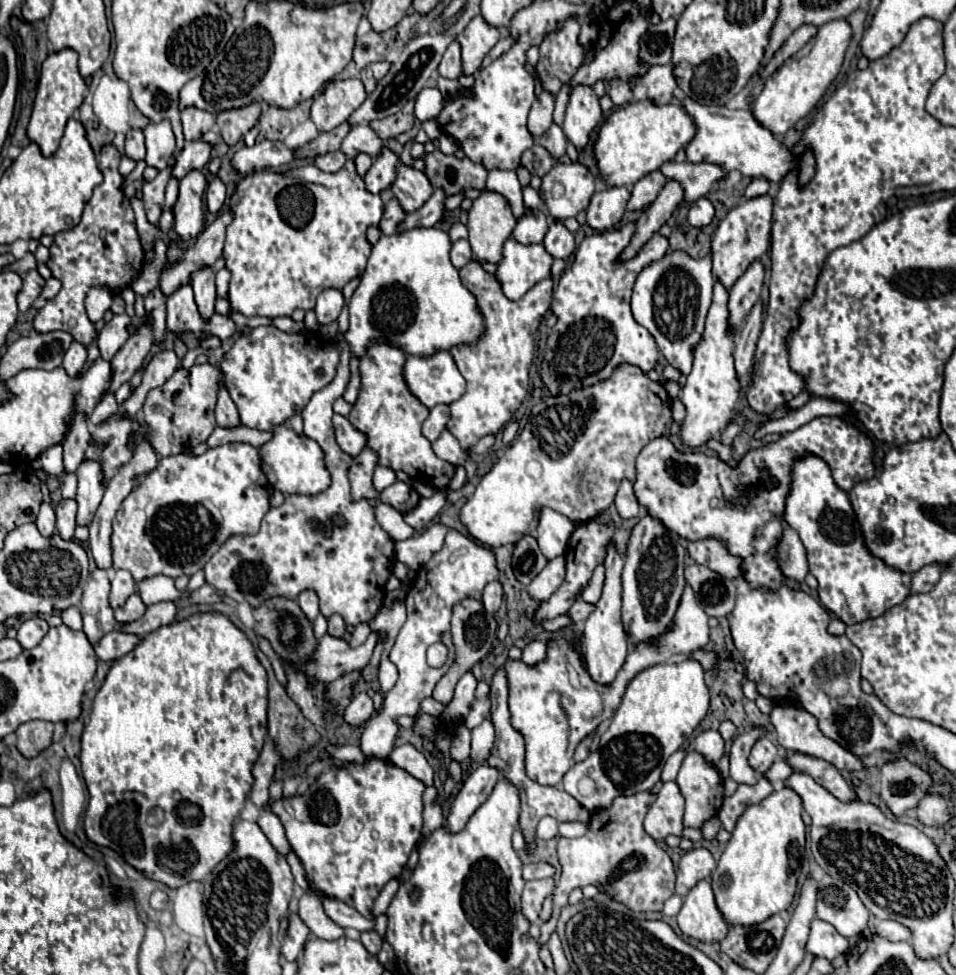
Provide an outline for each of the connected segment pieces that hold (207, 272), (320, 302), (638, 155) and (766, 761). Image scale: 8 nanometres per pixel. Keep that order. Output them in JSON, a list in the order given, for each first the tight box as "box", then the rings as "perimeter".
[{"box":[191,267,215,319],"perimeter":[[[199,267],[191,273],[191,285],[195,291],[195,303],[201,311],[201,315],[205,315],[205,319],[209,315],[213,315],[213,307],[215,307],[215,271],[213,267]]]},{"box":[315,289,345,325],"perimeter":[[[325,289],[317,297],[317,305],[315,305],[317,321],[321,325],[329,325],[329,323],[337,321],[343,305],[345,305],[345,297],[343,297],[341,289]]]},{"box":[593,99,693,187],"perimeter":[[[647,99],[627,103],[615,109],[597,133],[593,145],[597,169],[607,187],[631,187],[663,163],[671,161],[675,153],[693,139],[693,135],[693,121],[679,105],[653,105]]]},{"box":[749,737,777,773],"perimeter":[[[761,737],[761,739],[755,743],[755,747],[751,749],[749,765],[751,765],[757,773],[765,773],[765,771],[773,765],[775,755],[777,755],[775,745],[773,745],[767,737]]]}]

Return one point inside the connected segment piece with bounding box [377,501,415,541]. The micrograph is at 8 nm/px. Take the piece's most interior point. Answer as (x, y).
(392, 520)

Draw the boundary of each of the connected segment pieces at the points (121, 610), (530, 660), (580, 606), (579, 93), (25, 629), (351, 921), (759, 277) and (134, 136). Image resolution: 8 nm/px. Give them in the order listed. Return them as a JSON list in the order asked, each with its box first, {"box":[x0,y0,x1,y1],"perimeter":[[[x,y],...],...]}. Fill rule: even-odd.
[{"box":[115,593,147,623],"perimeter":[[[133,593],[127,599],[125,605],[121,605],[121,607],[115,609],[115,619],[117,619],[117,623],[131,623],[131,621],[139,619],[145,613],[145,609],[147,607],[145,607],[143,599],[139,597],[139,593]]]},{"box":[523,641,547,667],"perimeter":[[[533,641],[523,649],[523,663],[527,663],[529,667],[539,665],[545,659],[547,659],[547,645],[541,641]]]},{"box":[569,597,595,631],"perimeter":[[[577,597],[577,601],[575,601],[573,607],[569,609],[569,615],[571,615],[571,619],[573,619],[573,629],[581,631],[583,625],[585,625],[585,621],[587,621],[587,617],[593,613],[593,609],[595,609],[595,605],[585,603],[581,597]]]},{"box":[563,85,603,149],"perimeter":[[[589,85],[573,87],[573,91],[569,93],[563,131],[577,149],[583,149],[587,145],[589,135],[597,127],[601,117],[603,113],[601,113],[599,97],[595,95],[593,87]]]},{"box":[17,617,47,649],"perimeter":[[[33,617],[21,623],[21,627],[17,629],[17,641],[23,649],[33,649],[47,633],[47,621],[41,617]]]},{"box":[323,897,375,931],"perimeter":[[[325,897],[323,899],[323,907],[327,917],[337,923],[339,927],[353,927],[357,931],[375,931],[375,923],[365,919],[361,913],[357,913],[353,907],[345,905],[343,901],[337,901],[333,897]]]},{"box":[729,261,763,329],"perimeter":[[[757,261],[729,291],[729,325],[733,329],[739,329],[743,325],[745,317],[759,301],[761,287],[763,287],[763,265],[761,261]]]},{"box":[125,129,145,161],"perimeter":[[[131,129],[125,141],[125,155],[139,161],[145,157],[145,137],[141,129]]]}]

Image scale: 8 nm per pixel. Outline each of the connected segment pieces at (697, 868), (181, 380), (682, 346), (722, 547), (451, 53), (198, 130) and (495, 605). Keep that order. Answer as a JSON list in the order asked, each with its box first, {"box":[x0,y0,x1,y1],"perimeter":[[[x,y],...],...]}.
[{"box":[677,849,717,895],"perimeter":[[[691,849],[687,851],[677,865],[677,895],[687,895],[701,879],[707,879],[711,871],[717,867],[713,855],[707,849]]]},{"box":[143,365,225,457],"perimeter":[[[193,365],[191,369],[177,369],[175,375],[161,387],[149,391],[143,405],[143,419],[149,427],[151,445],[161,457],[185,453],[199,443],[205,443],[215,423],[215,403],[219,387],[223,385],[225,375],[219,365]]]},{"box":[631,251,715,353],"perimeter":[[[669,251],[663,259],[649,263],[639,273],[633,287],[633,299],[631,299],[633,317],[639,325],[643,325],[653,335],[661,353],[693,353],[695,351],[695,345],[699,345],[703,337],[705,317],[707,317],[709,303],[713,297],[711,283],[715,283],[711,275],[711,257],[693,259],[685,251]]]},{"box":[687,537,743,579],"perimeter":[[[707,537],[701,541],[691,541],[687,545],[687,551],[693,561],[699,565],[709,567],[711,571],[717,571],[719,575],[727,579],[741,579],[743,577],[743,559],[737,555],[731,555],[727,545],[721,539]]]},{"box":[439,41,461,79],"perimeter":[[[451,41],[451,45],[447,47],[439,63],[439,73],[449,79],[457,79],[461,75],[461,47],[457,41]]]},{"box":[181,107,215,139],"perimeter":[[[185,107],[181,111],[181,121],[183,121],[183,133],[185,139],[199,139],[205,131],[213,129],[215,125],[215,115],[211,115],[209,111],[197,109],[197,107]]]},{"box":[483,581,503,613],"perimeter":[[[491,581],[485,591],[483,591],[483,605],[489,613],[495,613],[499,607],[501,607],[501,601],[503,601],[503,587],[499,581]]]}]

